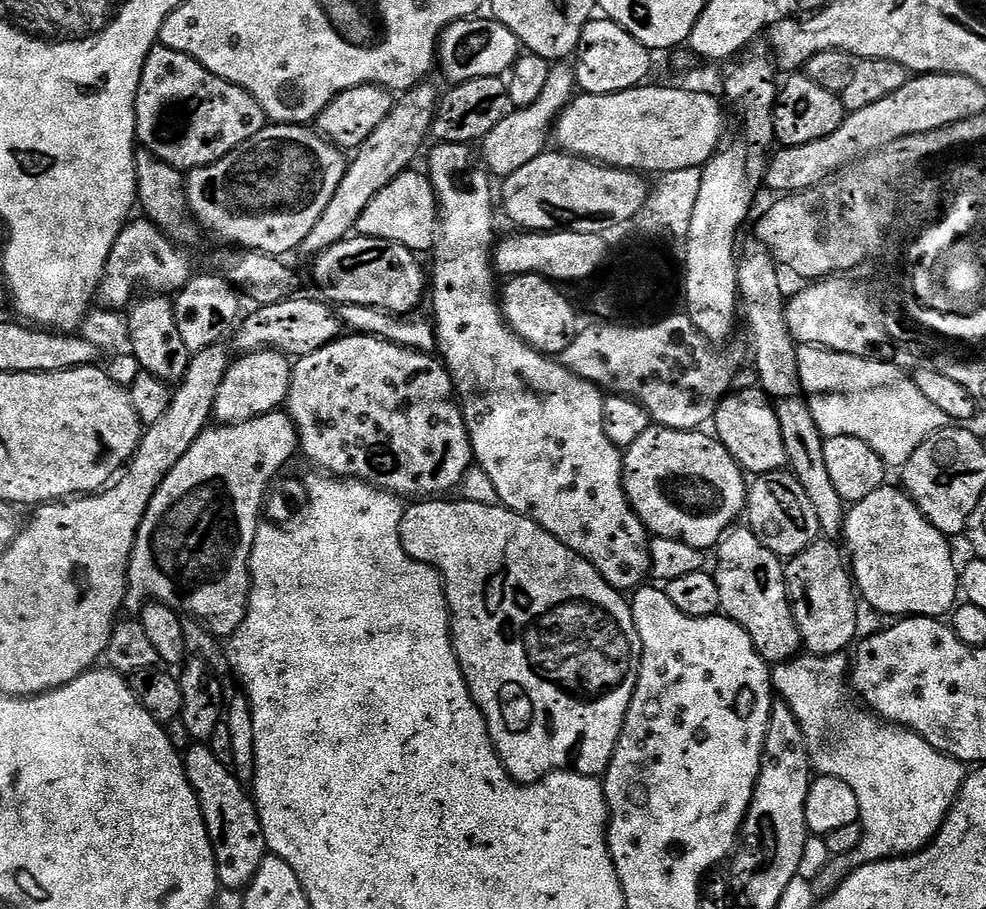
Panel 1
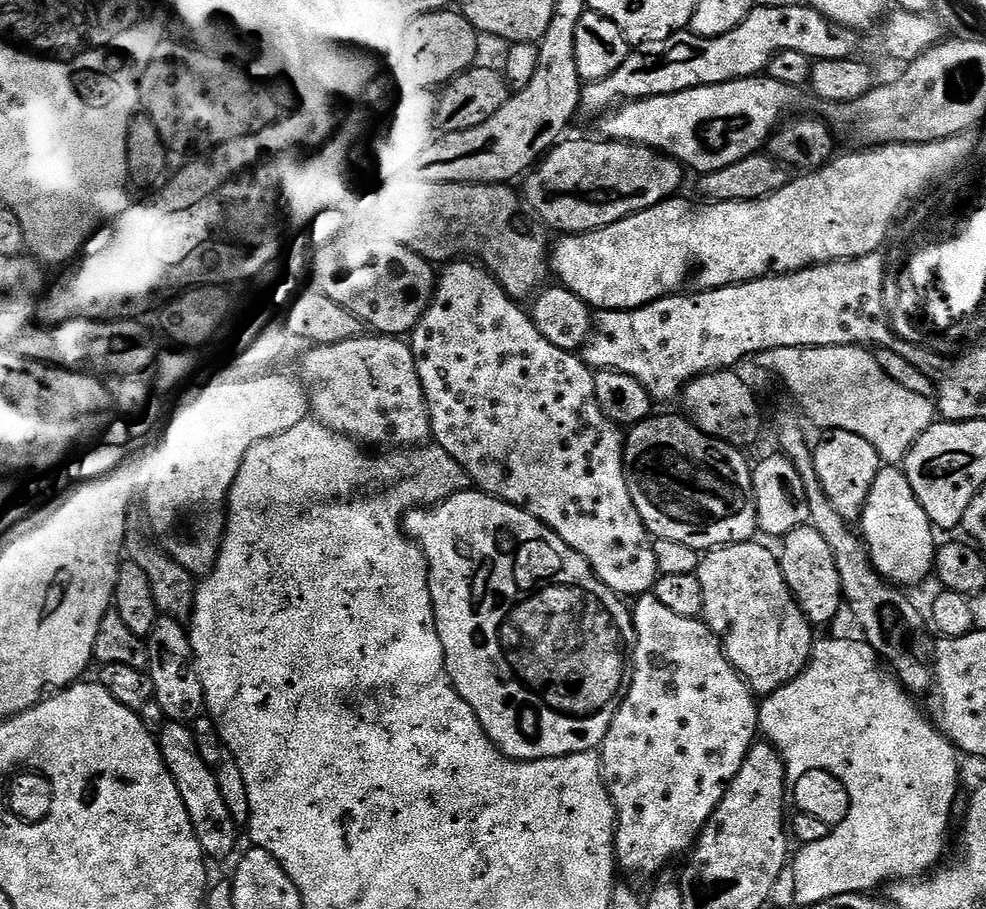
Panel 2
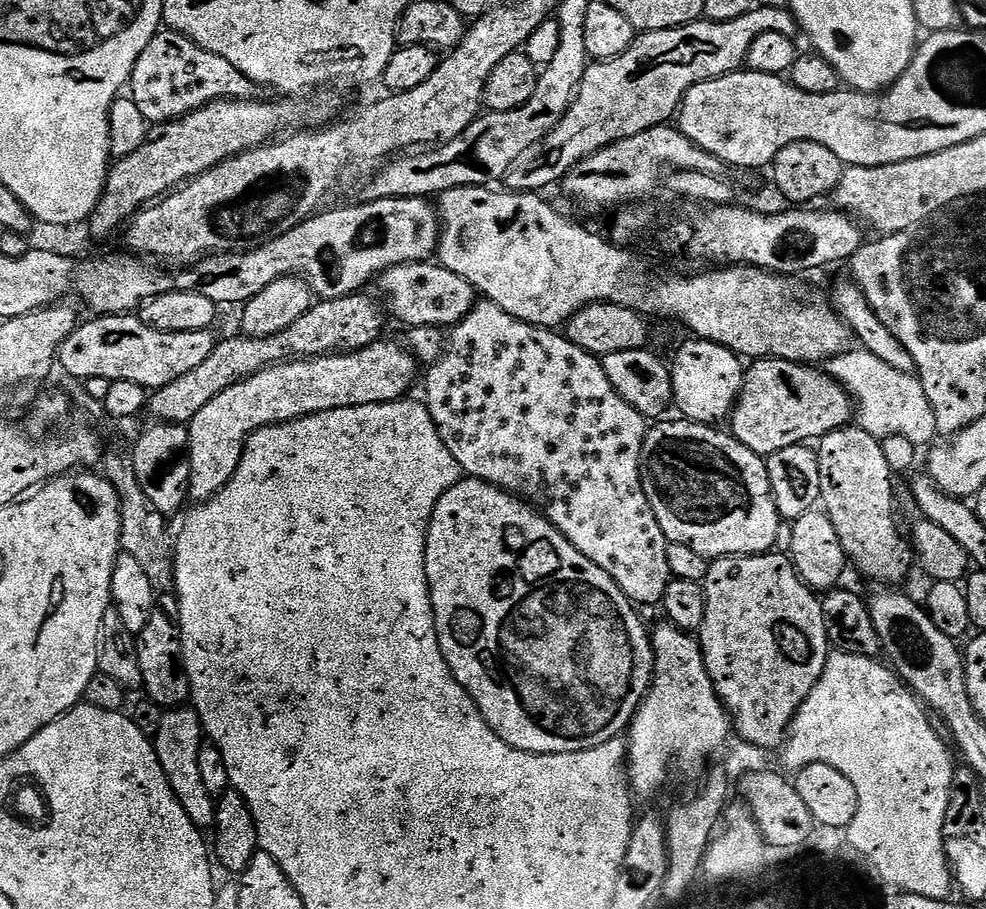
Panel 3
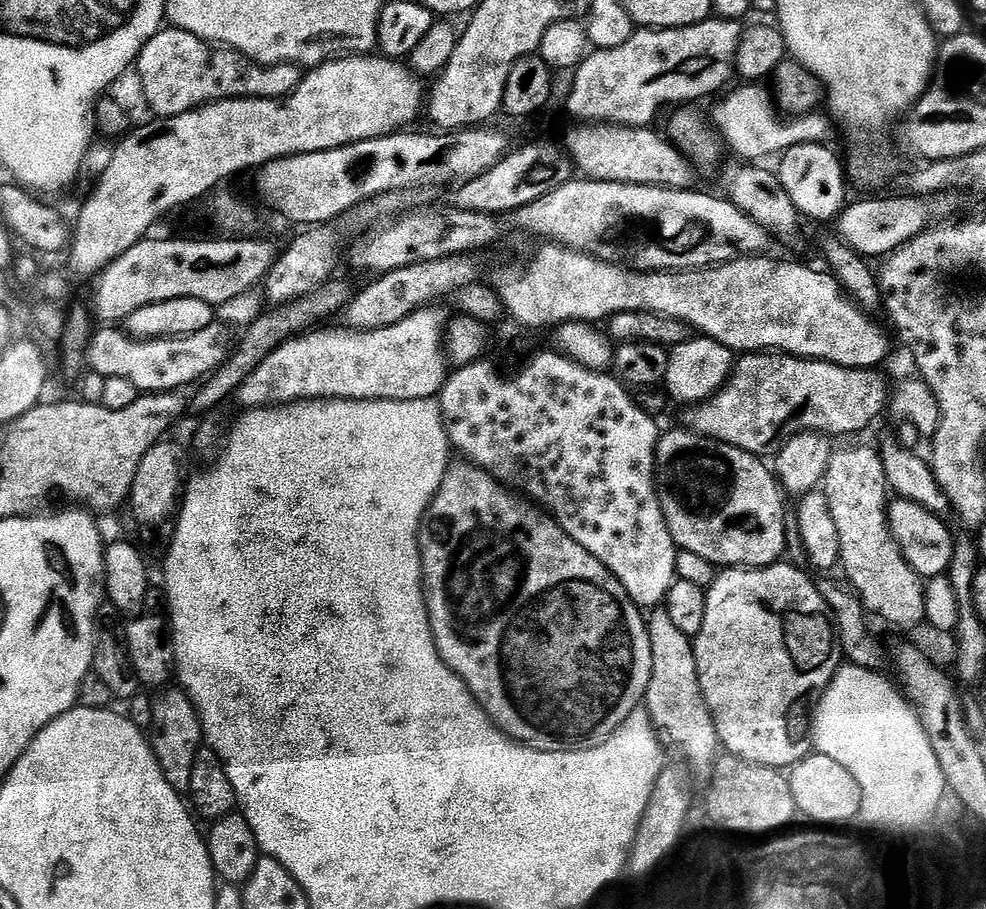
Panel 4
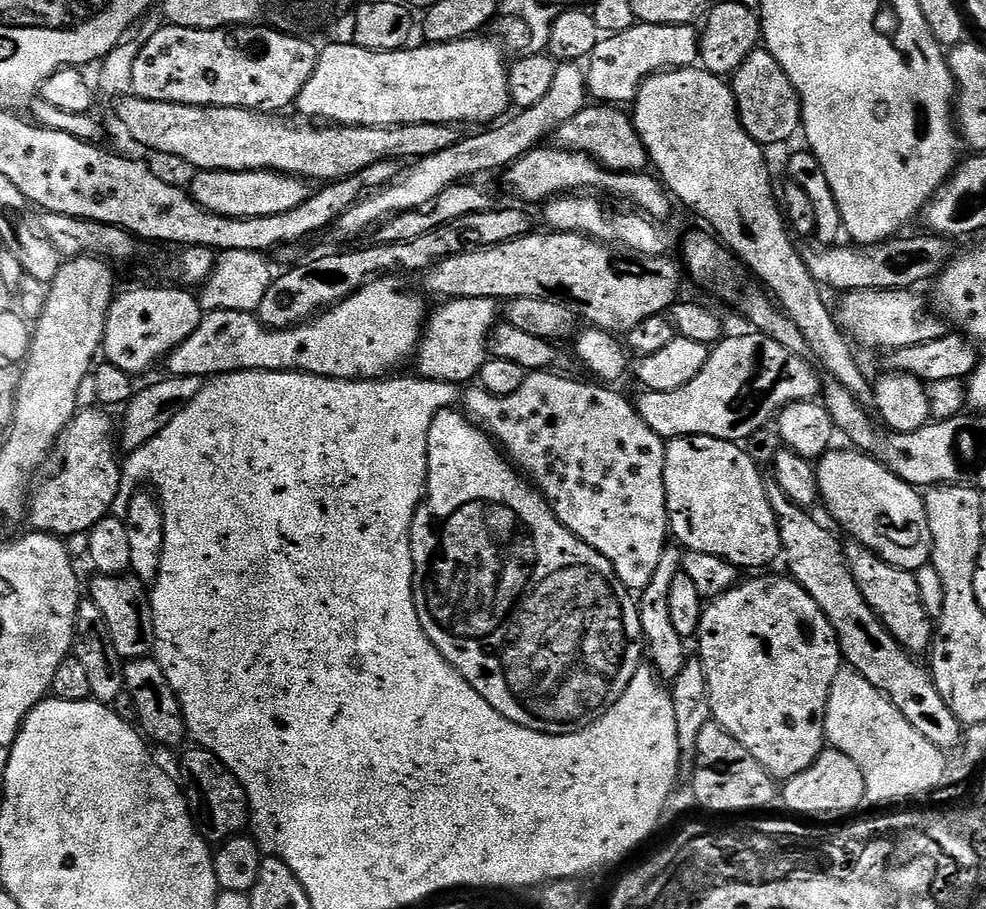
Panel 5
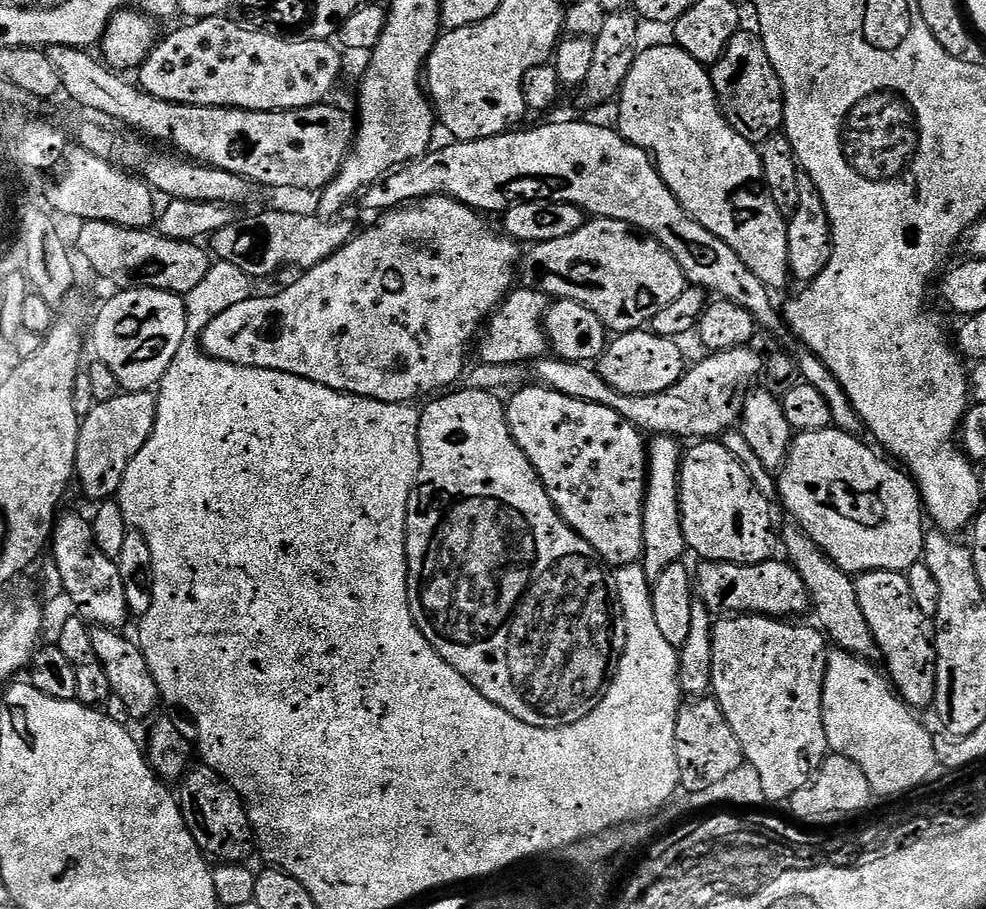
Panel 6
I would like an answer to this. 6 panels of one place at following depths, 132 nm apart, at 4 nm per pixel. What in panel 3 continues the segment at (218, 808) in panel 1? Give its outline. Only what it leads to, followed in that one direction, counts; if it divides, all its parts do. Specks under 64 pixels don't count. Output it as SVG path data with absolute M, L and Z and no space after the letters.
M175 711L163 713L161 726L154 737L158 762L162 762L162 770L178 798L182 802L182 810L190 814L190 822L201 830L208 830L216 823L216 800L202 783L202 770L198 766L198 750L206 742L204 727L200 724L200 716L196 711L189 711L189 716L176 716Z

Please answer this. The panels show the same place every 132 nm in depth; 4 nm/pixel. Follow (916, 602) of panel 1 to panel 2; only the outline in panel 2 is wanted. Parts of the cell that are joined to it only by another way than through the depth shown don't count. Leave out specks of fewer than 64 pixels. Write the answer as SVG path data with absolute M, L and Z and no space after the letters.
M881 467L878 478L872 487L868 505L864 508L863 524L864 543L868 545L868 553L878 570L878 574L883 576L885 580L897 586L908 586L904 584L920 584L927 576L931 577L933 575L938 551L938 543L936 544L938 532L937 529L932 527L926 510L922 510L922 502L918 502L918 498L908 481L908 474L903 467Z

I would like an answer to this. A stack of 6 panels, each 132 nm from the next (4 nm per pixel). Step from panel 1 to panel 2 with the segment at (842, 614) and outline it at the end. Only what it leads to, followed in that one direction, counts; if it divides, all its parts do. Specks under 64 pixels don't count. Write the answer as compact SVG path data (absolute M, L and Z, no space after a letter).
M811 526L794 530L789 536L783 537L784 553L779 553L778 559L782 566L782 574L790 586L792 595L795 596L800 609L813 625L828 624L840 608L845 607L842 578L839 577L838 565L834 562L834 550L830 550L826 538L818 534Z

